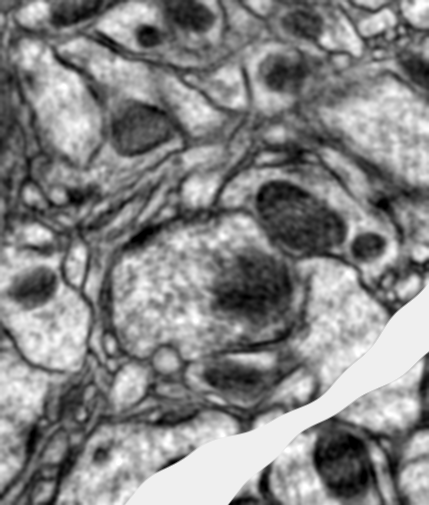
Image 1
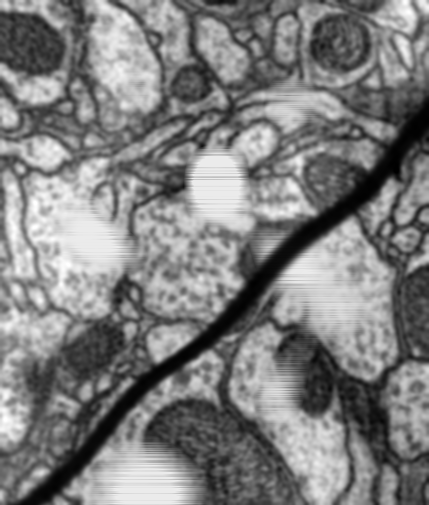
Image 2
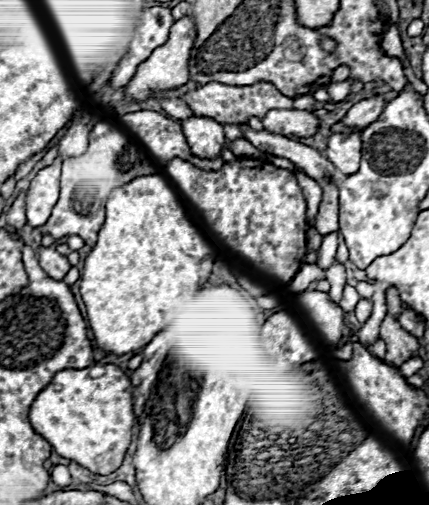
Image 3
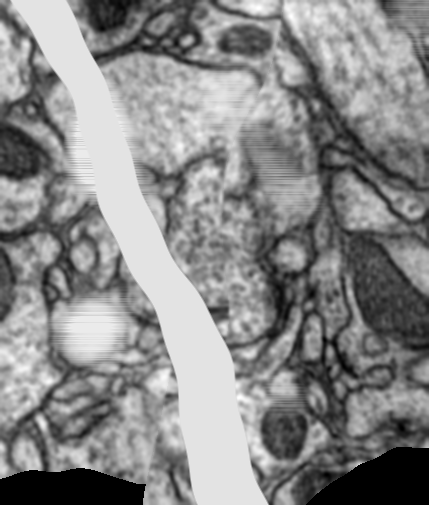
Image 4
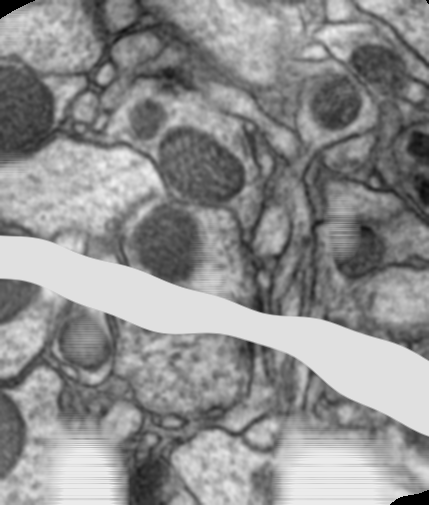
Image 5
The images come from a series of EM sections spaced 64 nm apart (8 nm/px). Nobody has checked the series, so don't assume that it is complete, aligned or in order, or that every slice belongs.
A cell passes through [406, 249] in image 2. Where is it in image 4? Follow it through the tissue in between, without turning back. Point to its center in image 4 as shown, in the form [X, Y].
[155, 27]

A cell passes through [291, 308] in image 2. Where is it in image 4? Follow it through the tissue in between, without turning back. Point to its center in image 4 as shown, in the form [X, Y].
[70, 196]

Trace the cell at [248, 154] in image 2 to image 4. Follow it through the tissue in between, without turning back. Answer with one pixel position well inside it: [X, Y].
[289, 256]

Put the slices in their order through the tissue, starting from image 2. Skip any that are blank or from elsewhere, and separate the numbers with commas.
2, 5, 1, 3, 4

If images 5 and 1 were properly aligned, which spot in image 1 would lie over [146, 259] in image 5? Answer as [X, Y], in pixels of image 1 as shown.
[254, 324]

